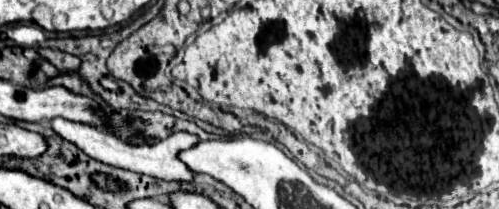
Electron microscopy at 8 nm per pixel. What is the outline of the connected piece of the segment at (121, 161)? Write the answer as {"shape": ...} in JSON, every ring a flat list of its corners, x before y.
{"shape":[[53,119,53,131,57,135,61,135,63,139,71,141,73,145,77,145,83,153,87,153,89,157,93,157,101,163,121,167,121,169,129,169,129,171,137,171,137,173,151,175,151,177,157,177,157,179,165,179,165,181,191,181,193,179,193,171,177,159,177,153,183,147,191,147,191,143,197,143,195,135,189,135,189,133,181,131,181,133,173,133,171,137,167,137,159,143,153,143,153,145,147,145,147,147,135,147,135,145,129,145,129,143,125,143,123,139,119,139,111,133,105,133,105,131,95,129,91,125,67,121,67,119]]}

